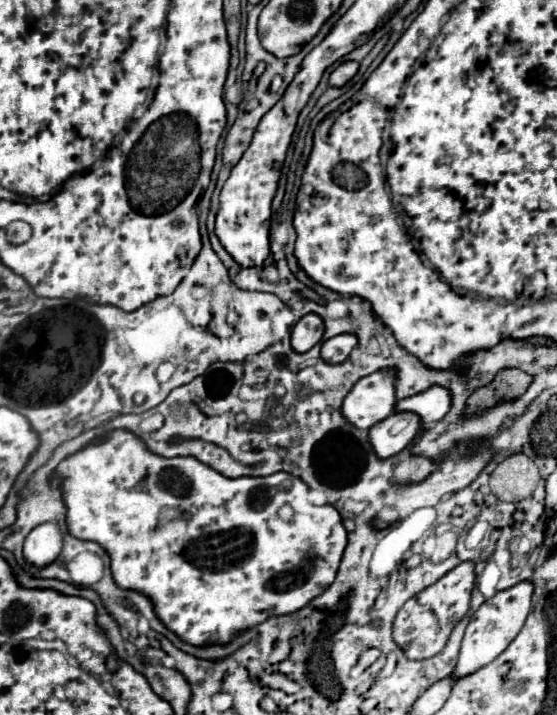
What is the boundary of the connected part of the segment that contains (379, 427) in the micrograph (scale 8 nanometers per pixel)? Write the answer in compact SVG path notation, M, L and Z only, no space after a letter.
M393 412L369 430L369 440L379 458L389 458L407 448L421 430L421 420L415 412Z

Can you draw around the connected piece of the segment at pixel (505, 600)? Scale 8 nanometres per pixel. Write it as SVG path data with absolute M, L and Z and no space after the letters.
M519 582L509 590L497 592L493 598L485 600L479 606L479 610L471 616L469 626L465 630L465 636L461 642L461 654L459 654L453 678L467 676L467 674L487 666L511 644L511 640L521 632L521 628L525 624L525 618L531 608L531 594L533 594L531 582Z

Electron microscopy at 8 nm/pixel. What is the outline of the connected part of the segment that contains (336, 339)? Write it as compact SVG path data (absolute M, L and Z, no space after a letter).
M339 334L339 336L333 336L329 340L323 342L321 346L321 358L325 362L331 362L331 364L339 364L339 362L345 362L349 358L349 354L353 352L353 348L357 348L359 340L355 334Z

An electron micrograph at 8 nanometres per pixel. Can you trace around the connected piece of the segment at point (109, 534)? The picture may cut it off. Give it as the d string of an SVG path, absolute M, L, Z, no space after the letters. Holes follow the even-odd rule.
M115 430L109 434L105 444L99 446L87 446L81 452L73 454L71 458L67 458L65 462L59 464L57 472L61 474L63 482L63 500L67 504L67 526L69 532L75 538L81 540L93 540L99 546L103 546L105 550L109 550L109 558L111 558L111 574L113 580L121 586L121 588L129 588L129 590L137 590L143 592L145 596L149 596L155 604L155 612L161 618L161 622L173 630L181 640L195 644L195 646L205 646L205 644L215 644L215 642L229 642L233 638L233 634L253 628L257 624L261 624L265 618L269 616L279 616L279 614L291 614L299 608L303 608L305 604L309 604L313 598L317 598L323 590L327 590L337 574L343 550L347 546L347 530L343 526L343 518L341 514L333 508L333 506L315 506L307 500L307 486L287 474L287 472L277 472L265 478L227 478L223 474L219 474L217 470L209 468L207 464L199 462L197 458L191 456L177 456L177 458L163 458L157 456L153 452L147 450L147 446L143 444L141 438L137 438L133 432L125 432L125 430ZM289 504L295 512L291 522L285 522L279 518L277 510L279 506Z

